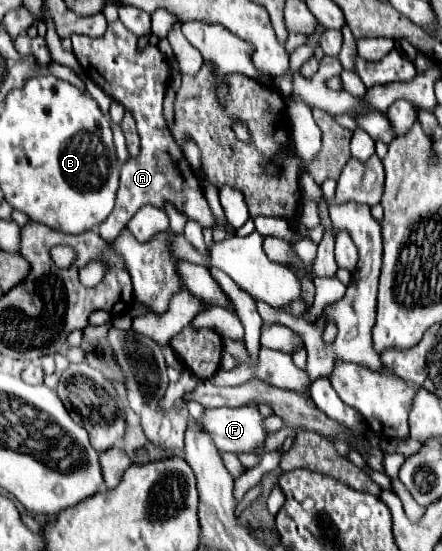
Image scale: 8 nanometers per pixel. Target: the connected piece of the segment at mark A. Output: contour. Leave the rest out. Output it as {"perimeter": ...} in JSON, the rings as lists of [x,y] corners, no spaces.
{"perimeter":[[[116,20],[108,24],[108,30],[102,38],[88,38],[88,36],[72,36],[72,52],[78,58],[80,66],[90,72],[90,78],[116,102],[126,106],[134,114],[136,128],[140,134],[140,154],[136,158],[130,158],[124,162],[120,170],[120,188],[116,196],[116,206],[108,220],[100,224],[100,238],[104,242],[114,242],[118,238],[120,230],[128,220],[136,214],[140,206],[152,204],[158,208],[172,206],[176,208],[186,220],[198,222],[202,228],[214,230],[216,216],[212,214],[208,200],[204,198],[204,190],[186,162],[182,148],[172,138],[170,128],[166,126],[166,120],[162,116],[162,98],[166,92],[166,86],[170,84],[170,68],[166,58],[156,46],[146,46],[144,50],[138,50],[138,38],[126,30],[126,26]]]}

